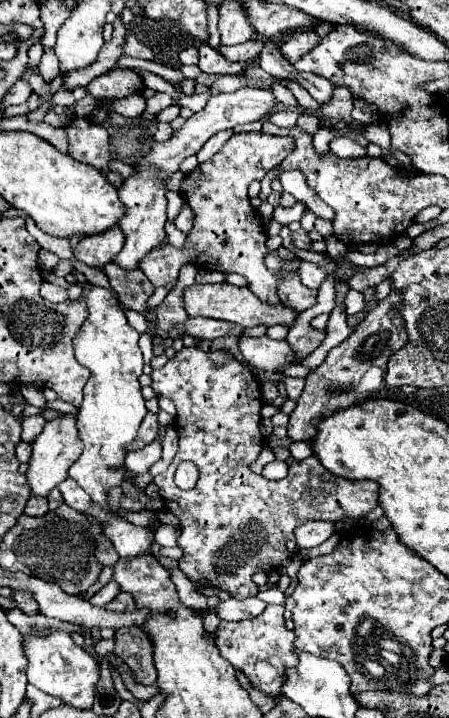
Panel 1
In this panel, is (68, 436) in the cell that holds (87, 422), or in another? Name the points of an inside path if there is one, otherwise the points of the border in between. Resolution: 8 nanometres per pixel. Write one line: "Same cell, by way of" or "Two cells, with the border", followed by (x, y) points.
Two cells, with the border (69, 477), (69, 469), (72, 467), (72, 464), (76, 463), (76, 460), (78, 460), (83, 452), (83, 440), (79, 439), (76, 423), (77, 414)

